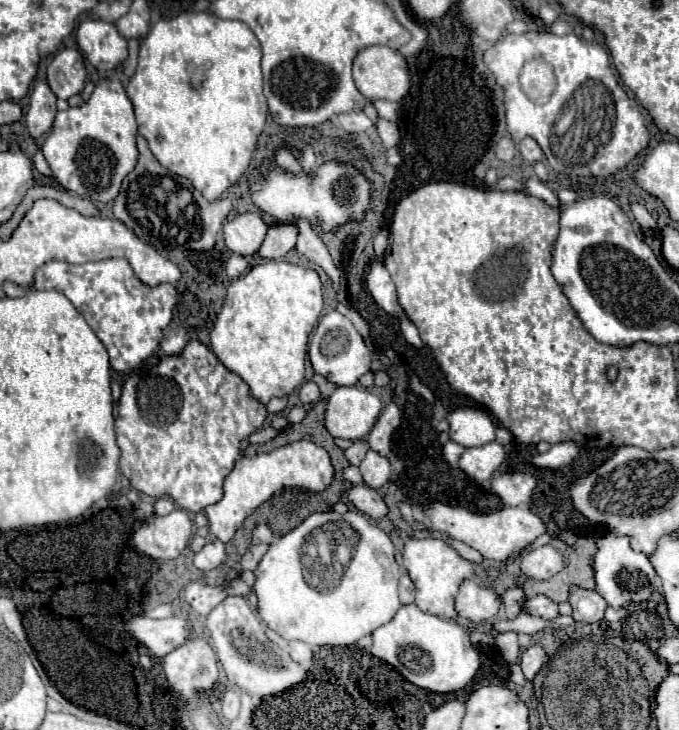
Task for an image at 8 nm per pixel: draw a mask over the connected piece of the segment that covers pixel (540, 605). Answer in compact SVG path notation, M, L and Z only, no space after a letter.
M536 596L532 600L526 600L524 608L528 608L532 616L542 616L542 618L556 618L558 616L558 604L554 604L546 596Z

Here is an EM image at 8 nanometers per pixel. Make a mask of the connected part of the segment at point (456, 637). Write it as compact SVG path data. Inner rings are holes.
M404 604L388 624L372 632L370 654L394 666L412 684L438 694L466 688L480 668L478 650L464 628L454 620L426 614L416 604Z

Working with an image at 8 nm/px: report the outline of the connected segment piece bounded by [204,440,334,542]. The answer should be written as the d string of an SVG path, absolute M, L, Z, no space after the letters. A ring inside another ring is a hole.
M308 440L282 446L270 454L256 454L252 458L244 456L236 462L234 470L224 482L224 498L204 508L210 530L214 530L212 534L216 538L228 542L234 536L234 532L242 526L244 518L250 516L254 508L258 508L262 502L272 498L282 488L304 488L304 490L320 492L332 482L332 474L334 470L328 452Z

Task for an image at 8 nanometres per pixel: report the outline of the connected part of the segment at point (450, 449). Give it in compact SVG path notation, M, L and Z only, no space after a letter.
M446 442L444 446L442 446L442 456L444 456L444 460L450 464L450 466L454 466L456 464L456 460L460 458L460 454L464 452L464 448L460 446L460 444L456 444L456 442Z

